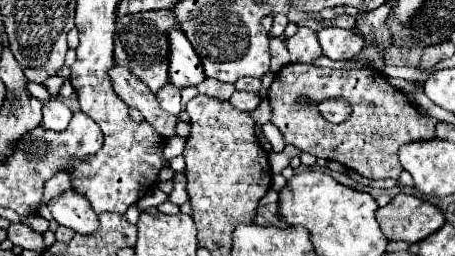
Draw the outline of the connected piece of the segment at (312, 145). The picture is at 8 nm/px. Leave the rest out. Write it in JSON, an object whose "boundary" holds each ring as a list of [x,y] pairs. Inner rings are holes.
{"boundary":[[[288,64],[276,74],[268,90],[268,102],[272,106],[272,122],[284,134],[286,144],[318,158],[336,160],[370,180],[398,180],[402,172],[396,156],[398,148],[408,142],[436,138],[434,128],[438,120],[410,108],[404,94],[392,88],[380,72],[370,68],[346,72],[312,64]],[[336,96],[344,96],[352,104],[352,114],[344,124],[330,124],[318,112],[322,100]],[[300,98],[306,98],[308,106],[298,106]]]}

